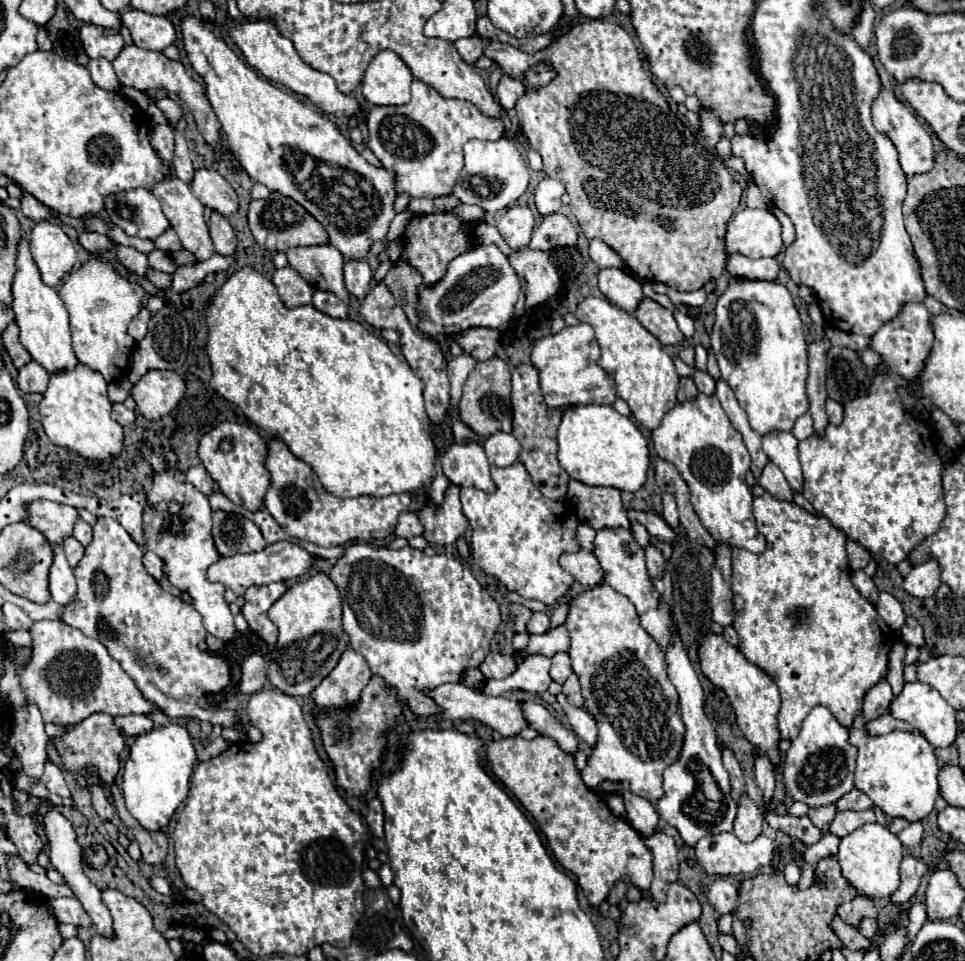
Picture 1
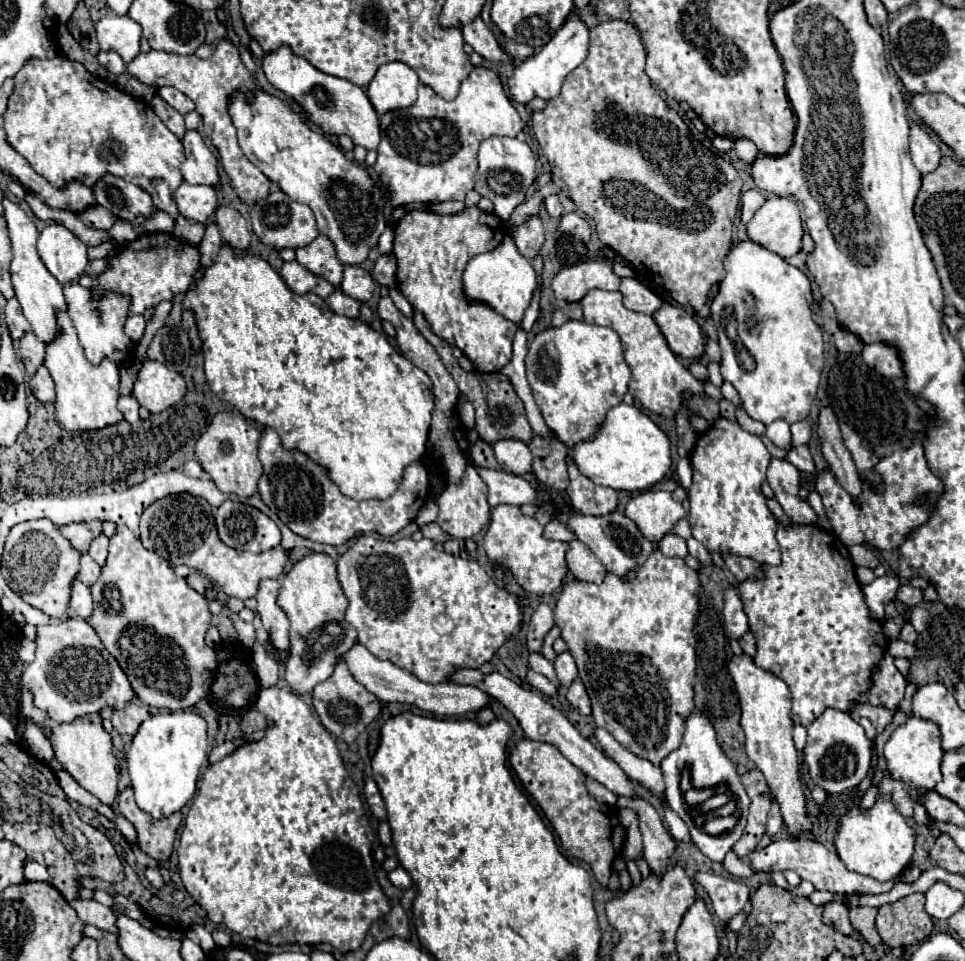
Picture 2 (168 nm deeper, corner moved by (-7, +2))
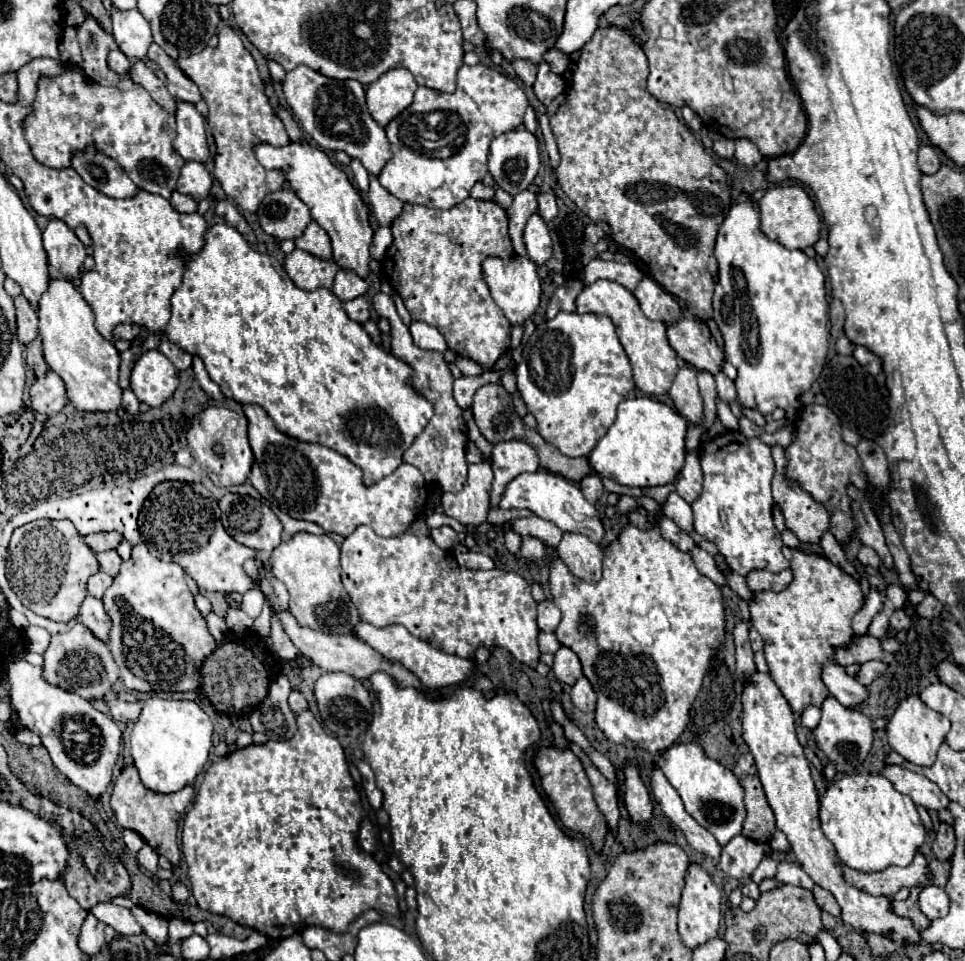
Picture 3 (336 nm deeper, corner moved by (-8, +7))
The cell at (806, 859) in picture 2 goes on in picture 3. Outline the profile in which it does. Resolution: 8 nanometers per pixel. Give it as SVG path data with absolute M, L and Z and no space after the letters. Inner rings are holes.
M916 853L908 867L888 867L878 873L860 873L860 871L846 867L844 863L840 863L840 867L842 867L844 879L850 885L854 885L856 889L860 889L864 893L884 895L884 897L892 897L902 887L912 889L914 885L926 881L926 877L928 877L926 859L922 853Z

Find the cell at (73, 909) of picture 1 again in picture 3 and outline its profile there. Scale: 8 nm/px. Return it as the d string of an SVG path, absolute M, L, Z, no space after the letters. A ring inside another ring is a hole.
M98 903L90 909L90 913L98 921L110 925L120 935L134 935L134 933L142 931L140 925L130 915L130 911L124 909L124 907L118 907L118 905L112 905L112 903Z

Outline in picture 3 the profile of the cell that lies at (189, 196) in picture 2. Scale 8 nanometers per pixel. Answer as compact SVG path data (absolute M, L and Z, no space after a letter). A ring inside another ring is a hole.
M188 161L182 167L180 179L178 179L178 187L176 187L182 195L192 197L196 203L200 203L202 199L208 197L210 189L212 189L212 177L208 173L208 169L196 161Z

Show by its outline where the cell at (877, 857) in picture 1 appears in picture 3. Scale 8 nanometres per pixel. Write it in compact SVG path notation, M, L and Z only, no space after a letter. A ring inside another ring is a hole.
M854 773L840 777L820 799L820 823L840 861L864 873L882 871L890 865L908 865L926 837L912 799L898 793L884 775Z

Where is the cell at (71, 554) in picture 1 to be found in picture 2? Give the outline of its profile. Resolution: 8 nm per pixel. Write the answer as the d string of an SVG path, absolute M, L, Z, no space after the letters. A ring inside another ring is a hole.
M85 552L85 554L81 554L81 570L79 570L79 580L85 584L85 586L91 586L91 584L95 584L97 582L97 578L99 578L99 564Z

